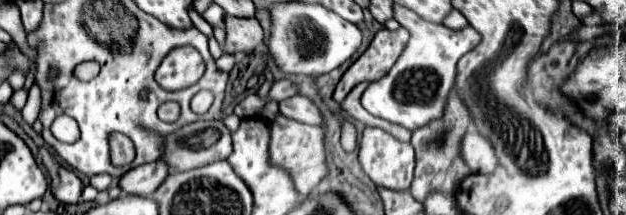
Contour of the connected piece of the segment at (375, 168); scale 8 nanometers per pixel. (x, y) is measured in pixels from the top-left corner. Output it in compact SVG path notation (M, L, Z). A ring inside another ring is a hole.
M366 127L362 131L362 139L358 143L358 161L362 165L362 171L370 175L370 179L376 185L396 189L396 191L406 191L410 189L412 183L412 173L414 173L414 149L410 143L400 143L394 139L390 133L376 129L376 127Z

